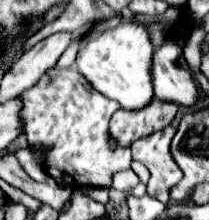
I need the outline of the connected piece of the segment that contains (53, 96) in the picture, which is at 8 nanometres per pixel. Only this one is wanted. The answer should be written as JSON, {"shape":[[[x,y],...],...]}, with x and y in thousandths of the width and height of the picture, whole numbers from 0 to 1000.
{"shape":[[[268,305],[268,350],[201,350],[163,395],[96,432],[115,468],[105,541],[124,541],[124,623],[144,650],[220,650],[239,686],[211,714],[211,759],[278,832],[383,850],[536,859],[536,795],[622,768],[622,668],[574,668],[517,595],[517,550],[565,495],[565,468],[507,450],[325,305]]]}

